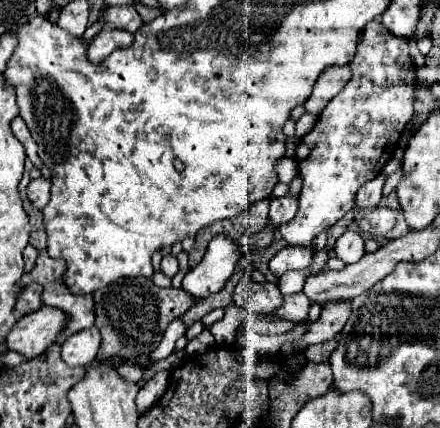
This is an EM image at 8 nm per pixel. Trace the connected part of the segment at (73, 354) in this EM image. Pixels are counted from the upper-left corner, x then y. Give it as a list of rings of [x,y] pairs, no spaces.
[[[96,327],[78,331],[62,343],[62,361],[68,367],[90,365],[96,359],[98,347],[100,347],[100,333],[96,331]]]

